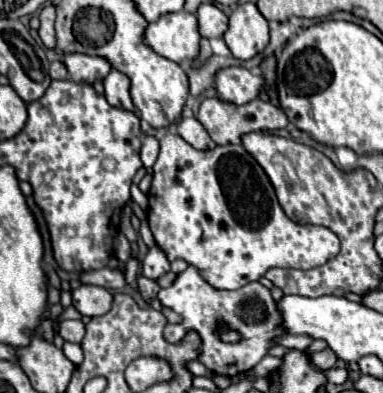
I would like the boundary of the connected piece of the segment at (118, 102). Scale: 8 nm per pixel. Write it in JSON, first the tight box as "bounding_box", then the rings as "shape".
{"bounding_box":[103,70,135,110],"shape":[[[111,70],[107,74],[107,78],[103,80],[105,84],[105,98],[111,106],[117,108],[125,108],[125,110],[135,110],[131,96],[129,96],[129,78],[125,74],[121,74],[119,70]]]}

